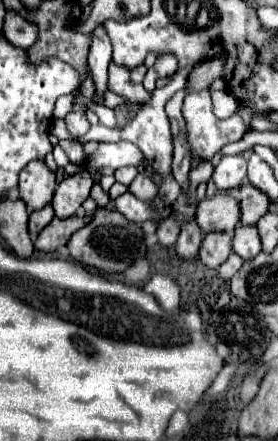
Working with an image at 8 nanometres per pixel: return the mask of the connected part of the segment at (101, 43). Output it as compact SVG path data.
M97 26L97 30L91 34L91 50L89 50L89 72L93 76L95 84L95 96L103 98L107 92L107 70L111 64L111 42L107 34L103 32L103 26Z

